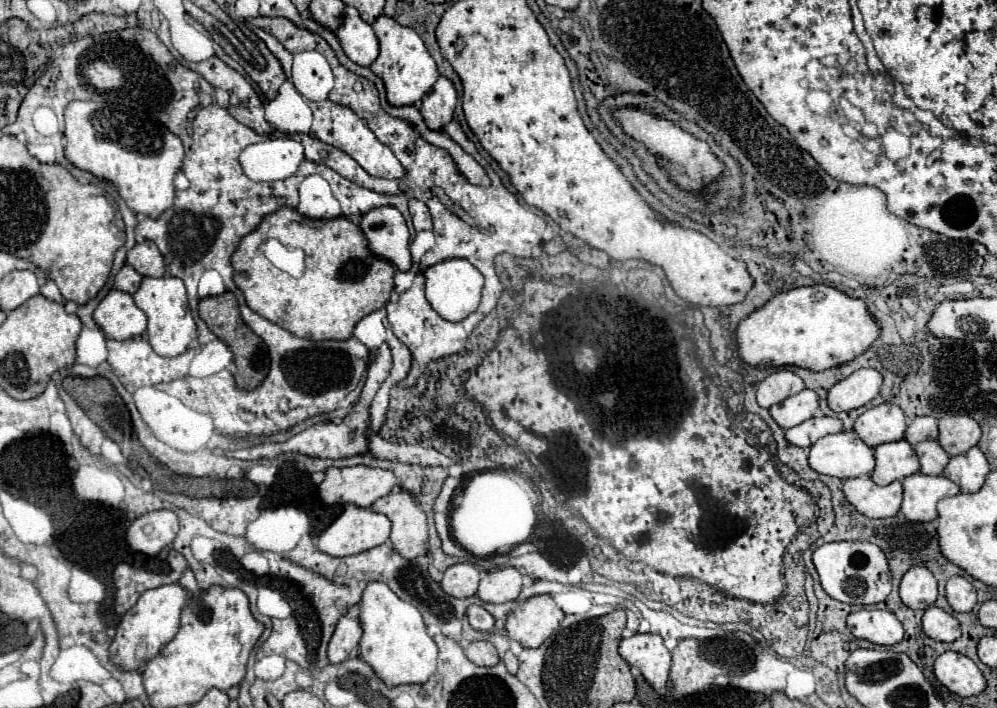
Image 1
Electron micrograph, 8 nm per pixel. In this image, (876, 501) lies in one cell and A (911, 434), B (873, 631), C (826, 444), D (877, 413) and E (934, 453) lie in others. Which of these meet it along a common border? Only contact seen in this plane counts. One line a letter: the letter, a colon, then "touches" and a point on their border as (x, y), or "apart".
A: apart
B: apart
C: touches (856, 476)
D: apart
E: apart

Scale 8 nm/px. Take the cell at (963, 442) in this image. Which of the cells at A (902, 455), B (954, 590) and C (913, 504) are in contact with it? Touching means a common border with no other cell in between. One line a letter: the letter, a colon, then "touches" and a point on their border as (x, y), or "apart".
A: apart
B: apart
C: apart

